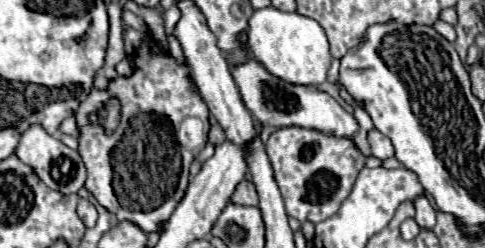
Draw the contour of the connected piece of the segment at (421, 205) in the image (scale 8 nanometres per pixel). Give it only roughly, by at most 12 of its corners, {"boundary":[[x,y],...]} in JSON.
{"boundary":[[426,196],[416,206],[416,224],[422,230],[434,230],[436,212]]}

